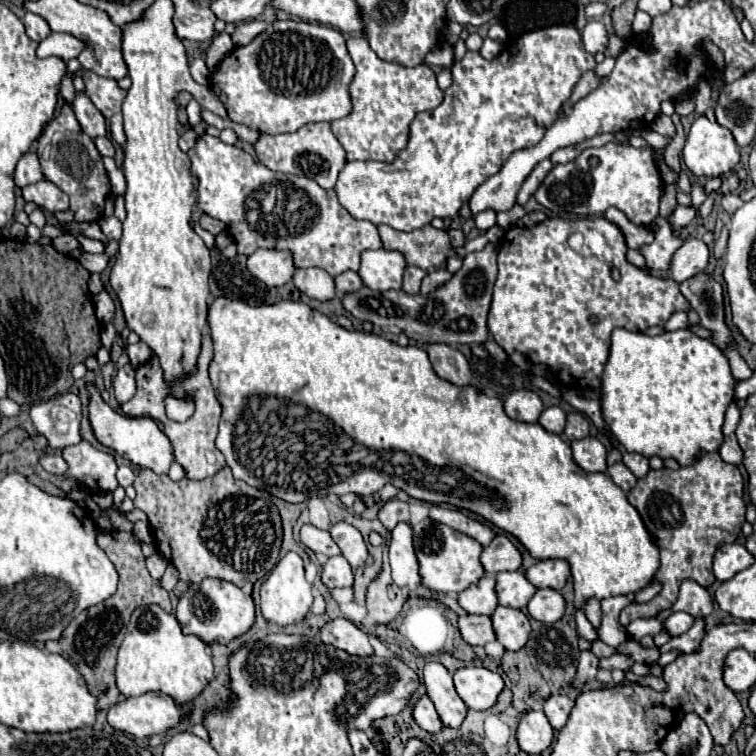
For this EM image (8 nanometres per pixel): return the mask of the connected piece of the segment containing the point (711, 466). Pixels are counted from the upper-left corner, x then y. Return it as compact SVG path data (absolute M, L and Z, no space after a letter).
M717 453L703 455L695 465L681 467L677 471L651 469L647 477L637 481L627 499L639 511L649 535L661 551L661 567L653 577L653 581L661 583L661 591L643 605L627 605L621 611L623 627L635 619L657 617L661 611L671 609L677 601L679 585L685 579L705 581L705 587L713 585L715 551L725 543L733 543L745 523L747 505L743 501L743 493L741 471L735 465L725 463Z

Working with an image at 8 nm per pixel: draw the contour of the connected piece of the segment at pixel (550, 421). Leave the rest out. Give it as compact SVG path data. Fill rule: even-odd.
M547 407L543 413L541 413L541 419L539 423L551 431L551 433L563 433L565 429L565 421L567 421L567 413L561 409L561 407Z

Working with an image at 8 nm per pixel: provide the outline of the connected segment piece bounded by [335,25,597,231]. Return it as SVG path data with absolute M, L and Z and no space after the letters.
M553 25L525 33L517 43L513 43L513 53L503 49L491 61L483 59L479 53L467 51L465 57L455 61L451 67L453 83L445 91L441 105L415 115L409 127L407 147L399 151L391 163L349 161L339 171L335 185L339 203L353 219L367 219L375 225L385 223L397 231L421 229L435 217L455 217L461 205L471 199L475 189L495 175L513 151L535 147L543 139L549 125L557 121L563 103L571 97L581 75L595 65L593 55L583 49L581 33L575 25Z

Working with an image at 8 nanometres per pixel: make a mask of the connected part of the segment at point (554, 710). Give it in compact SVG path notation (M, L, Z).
M559 693L551 695L543 705L543 711L545 711L551 727L557 731L567 723L571 709L573 709L573 701L567 695L559 695Z

